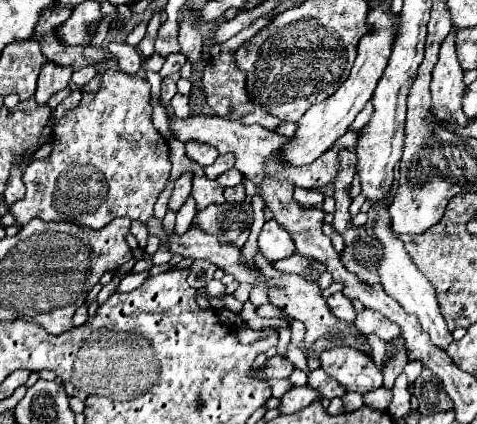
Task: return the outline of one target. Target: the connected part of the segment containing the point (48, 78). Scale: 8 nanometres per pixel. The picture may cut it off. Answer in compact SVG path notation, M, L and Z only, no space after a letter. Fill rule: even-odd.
M46 62L40 68L38 88L36 88L36 94L34 94L36 102L46 102L54 92L64 90L70 82L70 74L72 74L70 68L62 68L62 66L56 66L52 62Z

